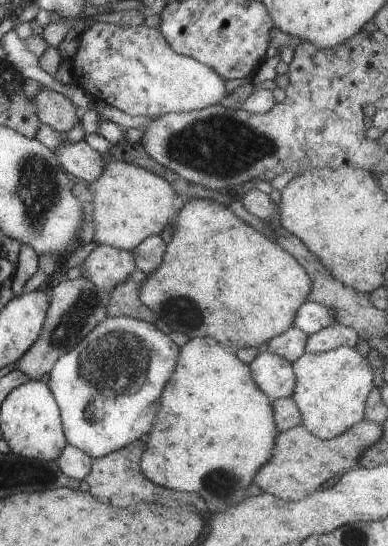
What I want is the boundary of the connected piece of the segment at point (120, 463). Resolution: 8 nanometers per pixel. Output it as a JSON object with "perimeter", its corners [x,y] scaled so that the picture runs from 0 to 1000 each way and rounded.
{"perimeter":[[[361,802],[302,826],[237,841],[235,859],[214,875],[214,879],[222,879],[222,886],[232,890],[227,894],[232,905],[247,916],[258,916],[268,923],[284,923],[294,930],[325,930],[330,919],[397,919],[397,923],[412,923],[412,927],[485,927],[485,923],[500,923],[510,934],[531,934],[531,923],[510,905],[459,905],[459,901],[443,901],[443,897],[402,890],[394,883],[381,883],[358,855],[358,842],[371,822],[374,808]]]}

